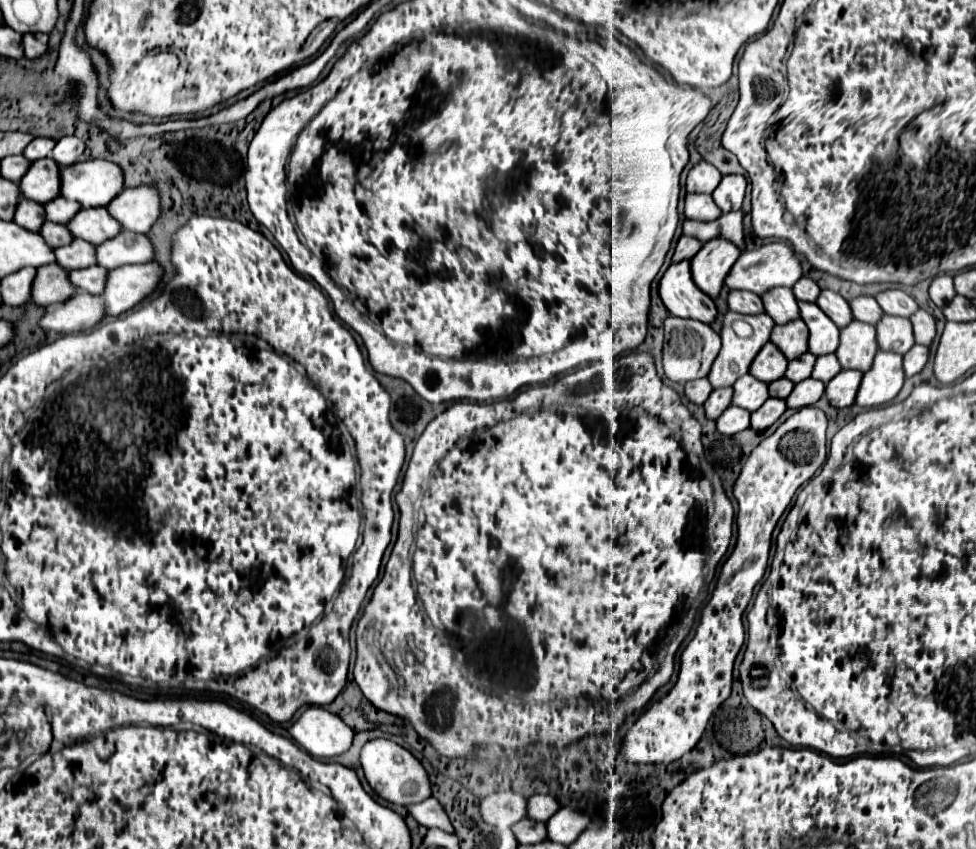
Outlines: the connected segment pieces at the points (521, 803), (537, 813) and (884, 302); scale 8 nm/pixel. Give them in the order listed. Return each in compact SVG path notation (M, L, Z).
M514 791L488 795L480 801L480 815L492 827L510 827L526 817L526 799Z
M534 795L528 799L528 819L546 823L558 811L558 807L560 805L552 795Z
M886 289L886 291L880 291L876 295L876 301L880 305L880 309L886 313L886 315L898 315L898 317L910 317L916 313L918 305L916 301L904 293L902 289Z

